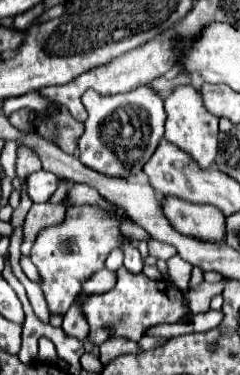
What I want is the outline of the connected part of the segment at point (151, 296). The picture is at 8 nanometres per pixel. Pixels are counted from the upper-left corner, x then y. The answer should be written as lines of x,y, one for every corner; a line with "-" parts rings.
121,267
117,271
117,285
101,295
85,295
81,299
83,315
91,327
89,339
97,345
107,341
109,337
125,337
131,341
139,341
147,329
161,323
177,323
189,315
189,309
183,305
181,291
169,281
153,281
149,277
133,275

